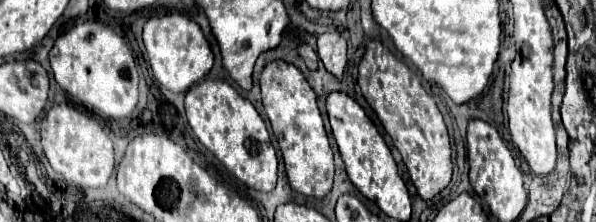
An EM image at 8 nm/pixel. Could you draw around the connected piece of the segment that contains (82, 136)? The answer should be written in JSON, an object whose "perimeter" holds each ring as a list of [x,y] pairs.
{"perimeter":[[[68,103],[54,105],[42,119],[42,147],[56,173],[76,187],[104,187],[114,171],[114,149],[100,121]]]}

